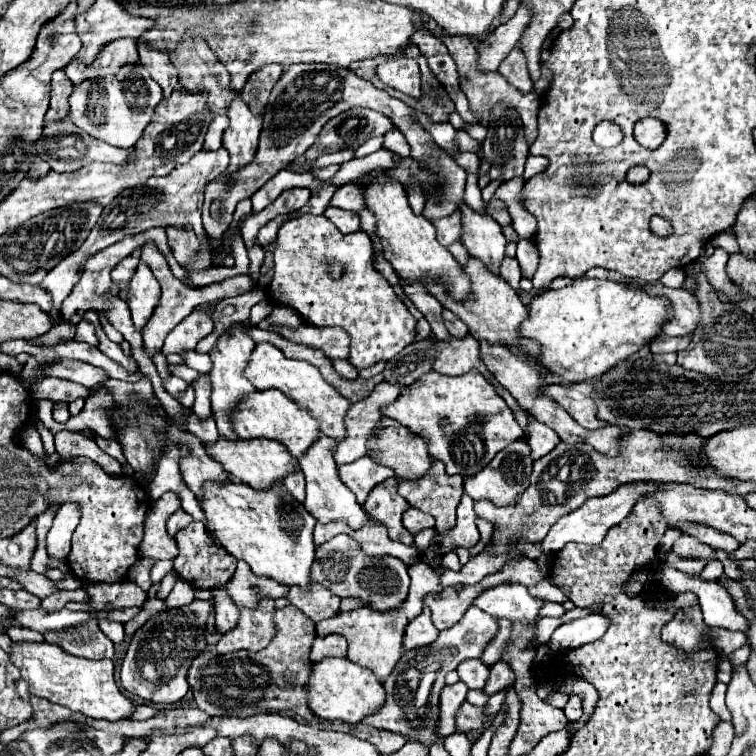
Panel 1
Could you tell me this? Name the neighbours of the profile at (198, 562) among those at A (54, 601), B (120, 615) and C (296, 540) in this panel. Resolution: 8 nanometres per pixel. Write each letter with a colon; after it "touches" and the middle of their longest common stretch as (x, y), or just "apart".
A: apart
B: apart
C: touches (218, 544)

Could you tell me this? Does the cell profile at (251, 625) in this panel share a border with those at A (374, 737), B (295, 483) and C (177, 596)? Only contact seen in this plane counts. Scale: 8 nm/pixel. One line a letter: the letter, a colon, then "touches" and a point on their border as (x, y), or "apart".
A: touches (252, 650)
B: apart
C: apart

